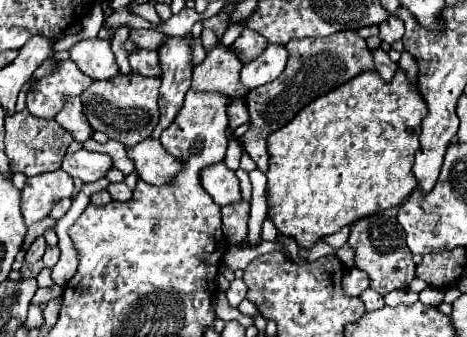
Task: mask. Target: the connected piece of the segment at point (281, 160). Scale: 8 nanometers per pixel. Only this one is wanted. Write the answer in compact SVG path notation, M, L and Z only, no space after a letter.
M402 68L396 70L392 82L384 82L376 72L362 72L302 108L290 124L268 136L268 214L278 232L292 236L302 248L312 248L318 238L338 232L356 218L398 206L416 186L412 160L420 148L418 138L426 112L418 84L408 80Z

